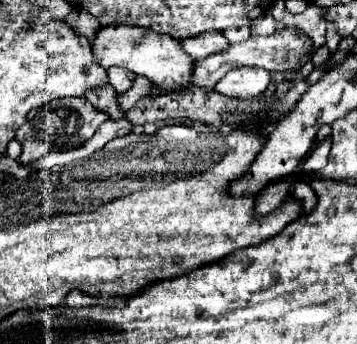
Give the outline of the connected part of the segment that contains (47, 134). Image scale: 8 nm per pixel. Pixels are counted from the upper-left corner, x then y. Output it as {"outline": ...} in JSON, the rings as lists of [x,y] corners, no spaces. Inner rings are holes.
{"outline":[[[58,98],[58,100],[52,100],[44,108],[32,110],[28,114],[26,124],[16,132],[16,140],[22,144],[22,154],[16,162],[26,166],[30,162],[40,160],[44,154],[48,154],[52,150],[62,152],[62,150],[76,148],[76,146],[84,144],[86,140],[90,140],[94,136],[94,132],[98,130],[98,126],[106,120],[108,120],[108,116],[98,112],[92,104],[90,104],[90,112],[88,112],[88,100],[86,98]]]}

